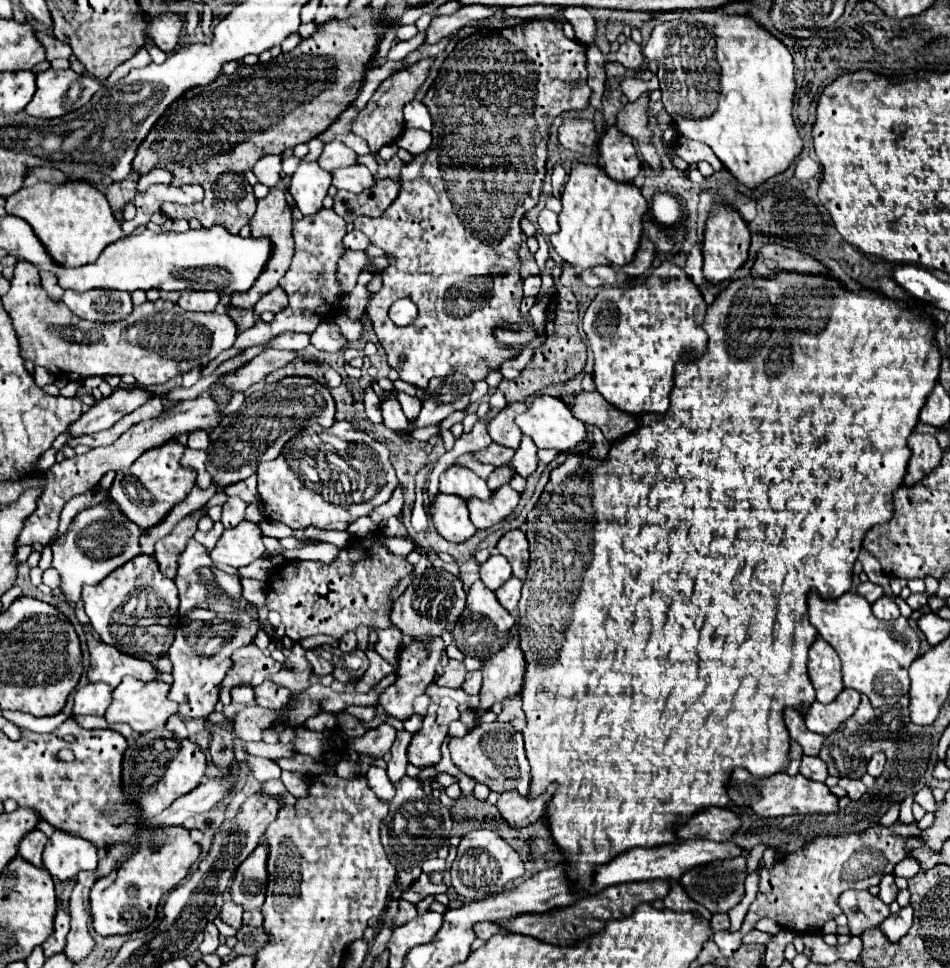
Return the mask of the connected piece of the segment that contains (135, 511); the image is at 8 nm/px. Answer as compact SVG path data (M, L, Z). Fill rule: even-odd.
M179 442L165 444L161 448L151 448L151 452L145 452L145 456L139 456L129 470L117 472L115 482L111 486L111 498L119 504L125 516L131 522L135 522L139 528L149 530L157 526L161 520L165 520L165 516L171 512L175 504L187 498L187 494L195 486L195 472L185 470L179 464L183 450L185 448Z

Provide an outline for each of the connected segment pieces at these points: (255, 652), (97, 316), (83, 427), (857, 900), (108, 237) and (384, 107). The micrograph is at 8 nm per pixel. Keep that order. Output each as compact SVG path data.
M254 642L245 648L239 648L233 654L233 660L237 660L237 668L233 668L233 672L229 672L229 676L225 678L225 688L235 686L239 682L251 682L251 686L257 686L282 668L281 663L265 656Z
M65 290L63 302L73 314L85 320L107 320L107 322L113 322L125 316L133 308L133 304L129 302L129 294L119 292L119 294L113 294L111 298L107 296L105 290L93 290L83 294Z
M117 388L109 398L103 398L93 408L89 408L81 416L81 420L77 420L77 424L69 426L69 432L73 434L73 438L77 438L77 436L83 436L83 434L107 430L117 420L131 414L135 408L143 406L149 398L151 396L145 388L137 388L137 390Z
M869 890L843 892L839 896L839 906L849 918L849 930L853 936L861 936L867 928L879 926L891 914L889 906Z
M89 182L59 184L59 186L35 184L31 188L25 186L7 198L5 208L7 214L15 214L25 222L29 222L29 226L33 228L35 236L41 240L53 262L61 266L73 268L95 262L109 244L125 236L125 232L113 218L105 194Z
M427 58L427 60L419 60L411 66L403 66L399 68L395 74L391 74L387 80L383 80L379 84L379 88L375 90L375 94L371 96L371 100L367 102L367 106L357 114L357 118L351 124L351 130L361 136L363 140L367 140L371 152L377 152L381 146L393 144L397 140L397 136L403 132L405 128L405 120L403 120L403 106L415 98L417 90L421 88L421 84L427 80L427 74L433 66L435 58Z

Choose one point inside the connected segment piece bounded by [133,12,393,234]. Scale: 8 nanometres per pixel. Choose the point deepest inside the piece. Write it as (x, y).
(212, 135)

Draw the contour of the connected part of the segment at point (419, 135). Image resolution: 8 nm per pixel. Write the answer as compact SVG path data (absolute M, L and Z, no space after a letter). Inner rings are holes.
M407 128L399 140L395 142L399 148L405 148L407 152L411 152L413 156L417 154L423 154L425 150L429 150L431 146L431 134L425 132L425 130L413 130L413 128Z

